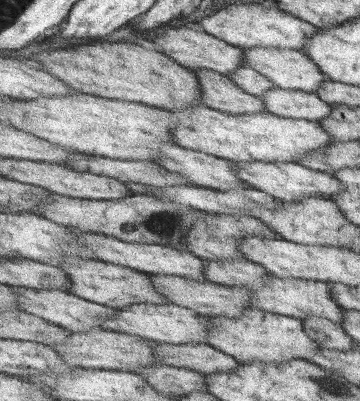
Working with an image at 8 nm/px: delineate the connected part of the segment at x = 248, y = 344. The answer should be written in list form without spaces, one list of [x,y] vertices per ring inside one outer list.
[[[260,308],[247,309],[241,317],[234,319],[226,316],[209,317],[206,344],[233,355],[243,363],[255,360],[280,362],[285,358],[306,360],[318,355],[323,347],[306,335],[304,320]]]

